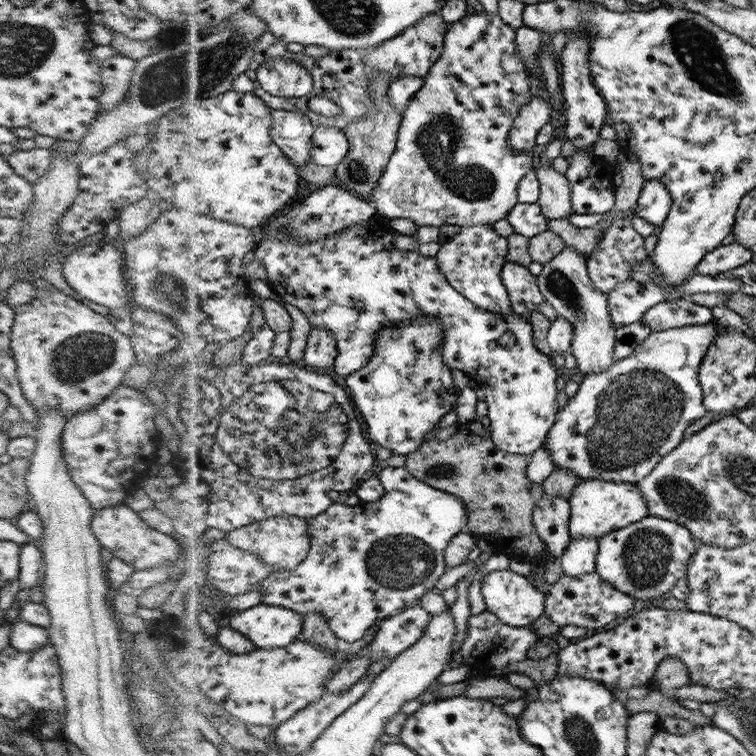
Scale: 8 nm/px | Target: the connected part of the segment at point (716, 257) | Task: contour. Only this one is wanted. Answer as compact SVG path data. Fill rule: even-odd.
M736 242L720 245L718 249L714 249L703 258L696 272L704 276L716 276L727 270L734 270L746 264L752 258L752 253Z

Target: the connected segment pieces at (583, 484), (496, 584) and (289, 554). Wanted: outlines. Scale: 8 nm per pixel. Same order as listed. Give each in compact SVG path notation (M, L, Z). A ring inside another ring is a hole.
M596 479L580 481L568 501L571 510L568 525L571 538L589 536L589 538L599 539L604 534L623 529L650 514L642 490L631 482L598 481Z
M510 569L488 572L482 581L484 608L496 614L504 623L513 627L528 627L545 612L545 594L536 590L532 580Z
M278 515L226 533L225 538L242 550L259 554L276 571L292 570L310 556L313 547L311 517Z

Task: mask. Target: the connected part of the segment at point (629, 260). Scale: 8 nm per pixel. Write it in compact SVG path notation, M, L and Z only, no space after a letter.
M630 217L620 218L604 230L597 247L587 256L587 271L596 289L606 293L614 292L621 282L632 279L632 272L637 264L650 260L650 254L645 249L644 238L632 228Z

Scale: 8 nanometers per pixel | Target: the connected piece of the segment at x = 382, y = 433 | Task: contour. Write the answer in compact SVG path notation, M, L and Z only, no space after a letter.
M420 317L406 321L397 332L396 328L386 325L377 336L375 357L363 369L345 377L348 388L352 390L369 426L370 438L384 448L393 450L395 454L414 454L425 443L428 435L434 433L437 424L448 413L454 412L460 389L454 386L450 367L443 361L443 338L445 328L443 320L436 317Z

